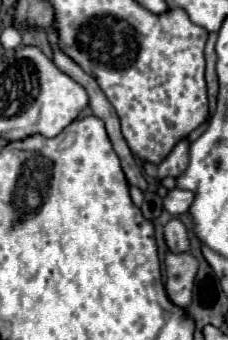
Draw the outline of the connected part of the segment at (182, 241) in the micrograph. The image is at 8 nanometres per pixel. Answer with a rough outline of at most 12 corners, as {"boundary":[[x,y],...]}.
{"boundary":[[171,218],[165,242],[173,252],[189,252],[187,230]]}

